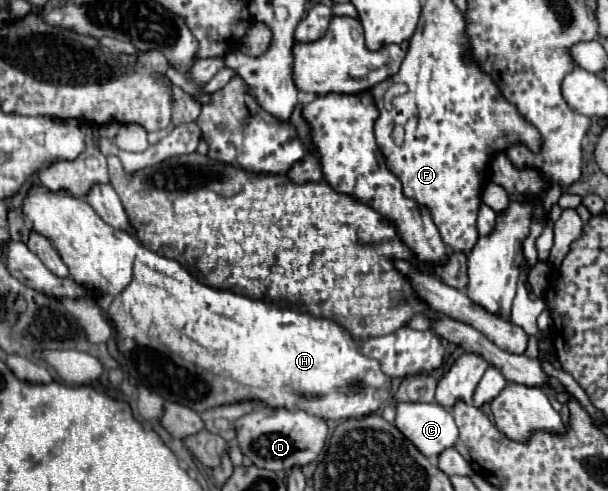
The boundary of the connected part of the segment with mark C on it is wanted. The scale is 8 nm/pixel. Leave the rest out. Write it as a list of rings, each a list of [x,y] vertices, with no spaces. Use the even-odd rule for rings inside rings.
[[[397,402],[395,426],[427,458],[435,458],[445,448],[451,448],[459,436],[449,410],[437,402]]]

